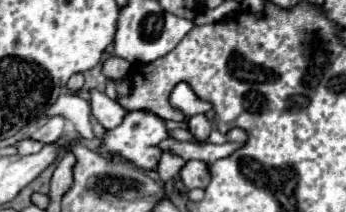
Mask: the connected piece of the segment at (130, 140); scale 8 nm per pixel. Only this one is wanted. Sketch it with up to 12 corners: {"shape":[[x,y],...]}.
{"shape":[[129,112],[107,130],[103,150],[143,170],[159,164],[167,128],[155,114]]}

